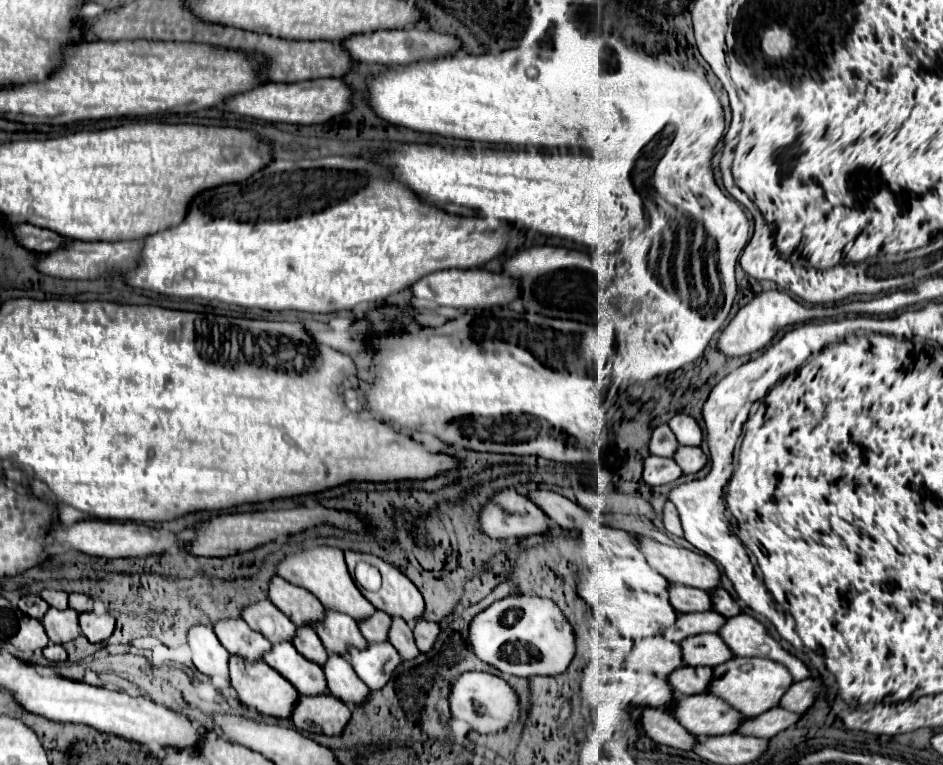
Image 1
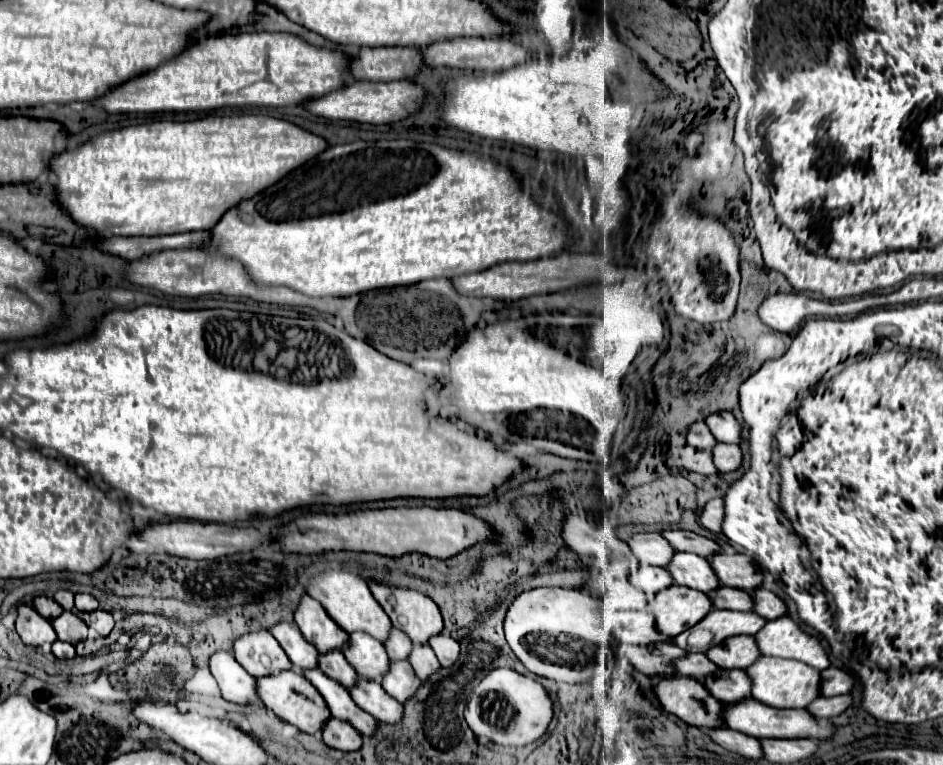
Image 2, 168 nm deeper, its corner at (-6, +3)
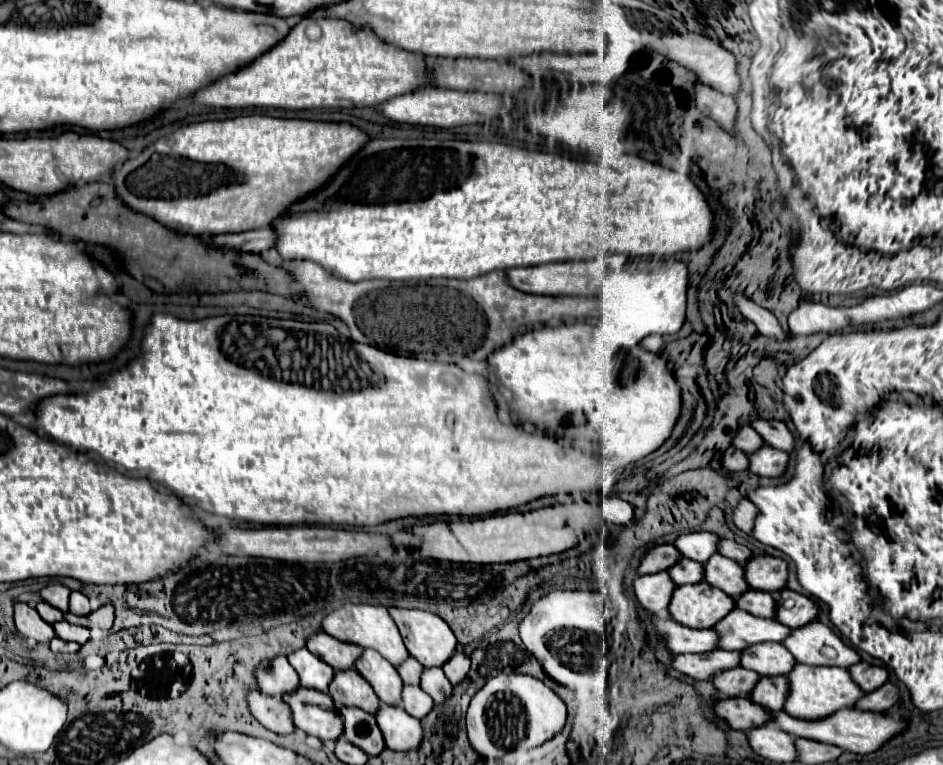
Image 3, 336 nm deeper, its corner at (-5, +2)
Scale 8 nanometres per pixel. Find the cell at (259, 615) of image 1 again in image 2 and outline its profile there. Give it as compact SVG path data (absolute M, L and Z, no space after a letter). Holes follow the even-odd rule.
M278 623L270 627L270 633L278 639L282 649L286 651L288 659L294 665L294 671L306 671L306 669L316 669L318 667L318 651L314 645L306 643L304 637L300 635L298 627L292 623Z

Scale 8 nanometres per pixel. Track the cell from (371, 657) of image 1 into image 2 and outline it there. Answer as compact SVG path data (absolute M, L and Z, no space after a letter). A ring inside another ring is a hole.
M394 661L390 665L390 673L386 673L386 677L382 677L380 685L386 689L388 695L392 695L396 701L406 703L408 699L412 699L420 687L420 679L416 677L412 665L408 661Z

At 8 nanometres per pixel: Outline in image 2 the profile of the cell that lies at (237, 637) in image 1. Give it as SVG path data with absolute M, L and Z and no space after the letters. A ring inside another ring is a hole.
M268 631L242 635L234 643L234 657L254 677L278 675L292 669L284 649Z

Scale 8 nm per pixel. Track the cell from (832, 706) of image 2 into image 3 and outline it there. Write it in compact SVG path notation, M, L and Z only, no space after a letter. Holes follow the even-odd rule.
M887 682L885 686L873 690L873 692L867 692L865 698L861 698L861 702L857 702L857 710L869 710L869 712L883 712L887 710L889 706L893 706L893 702L897 700L899 696L899 688L897 684L893 682Z

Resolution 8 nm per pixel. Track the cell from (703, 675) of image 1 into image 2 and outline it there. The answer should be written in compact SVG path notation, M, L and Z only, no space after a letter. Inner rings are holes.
M722 669L722 677L714 677L714 681L706 681L704 685L710 689L710 693L726 703L736 703L752 697L752 681L746 671Z

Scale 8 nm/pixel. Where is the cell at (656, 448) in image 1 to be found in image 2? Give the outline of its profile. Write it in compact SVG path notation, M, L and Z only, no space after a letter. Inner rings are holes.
M706 423L690 425L686 441L688 445L694 445L696 449L712 449L714 445L718 445L718 439L710 433L710 427Z

